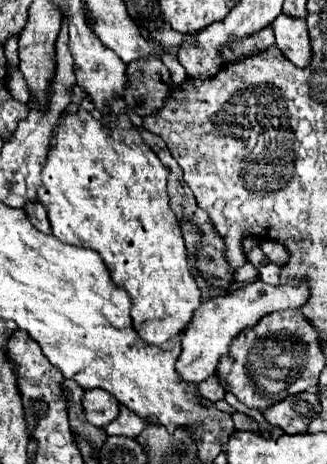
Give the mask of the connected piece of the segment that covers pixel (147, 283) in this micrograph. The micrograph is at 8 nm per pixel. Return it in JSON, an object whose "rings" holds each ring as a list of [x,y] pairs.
{"rings":[[[85,110],[65,116],[59,124],[57,146],[49,152],[41,176],[43,184],[37,190],[37,200],[47,210],[53,236],[73,246],[89,246],[101,254],[111,282],[125,288],[131,298],[133,330],[153,346],[161,346],[175,336],[183,336],[201,304],[201,290],[187,264],[187,248],[181,228],[169,208],[167,168],[145,144],[129,118],[119,114],[115,124],[105,126]]]}

